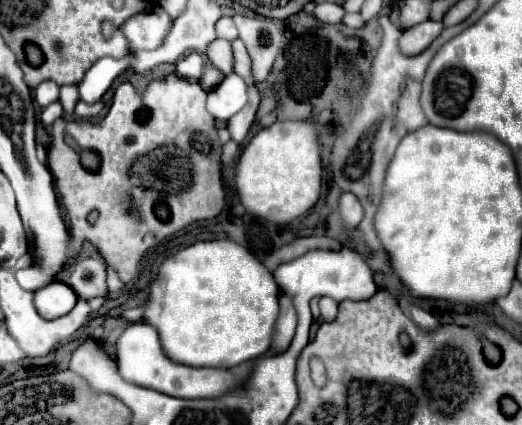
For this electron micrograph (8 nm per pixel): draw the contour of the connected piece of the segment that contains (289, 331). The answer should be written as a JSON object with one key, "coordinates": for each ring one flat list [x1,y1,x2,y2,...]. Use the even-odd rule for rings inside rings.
{"coordinates":[[281,295,279,303,281,303,281,313,279,313,279,319,277,319,277,329,275,329,273,345,271,345,271,349,277,351,277,353,281,353,289,347,289,343,295,335,295,327,297,327,297,309,295,309,291,297]]}

